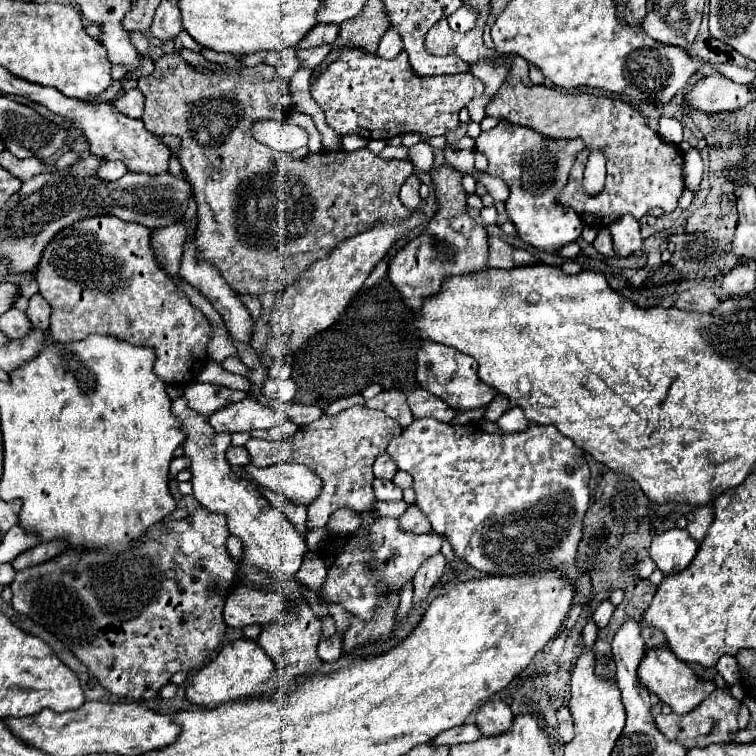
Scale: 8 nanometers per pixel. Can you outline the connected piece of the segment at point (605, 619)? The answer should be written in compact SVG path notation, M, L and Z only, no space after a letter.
M609 600L603 601L597 609L595 609L595 613L591 615L591 619L595 621L595 625L599 627L599 629L603 629L607 623L609 623L609 619L611 619L611 615L613 615L613 605L609 603Z

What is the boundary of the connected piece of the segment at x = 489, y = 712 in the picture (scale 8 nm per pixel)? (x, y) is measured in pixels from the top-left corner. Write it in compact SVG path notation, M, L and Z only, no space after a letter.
M495 699L495 701L487 701L481 707L477 707L475 719L483 735L499 735L507 731L507 727L511 727L513 713L501 699Z

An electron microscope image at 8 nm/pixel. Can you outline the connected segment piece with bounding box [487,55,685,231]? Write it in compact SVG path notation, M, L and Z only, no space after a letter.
M507 55L507 63L511 63L511 71L503 87L495 93L495 99L487 105L489 117L535 129L537 133L543 133L543 137L551 139L583 139L587 147L603 149L607 157L607 179L603 191L597 195L587 195L583 191L583 171L589 151L579 151L579 155L575 155L569 181L563 187L563 193L557 195L555 203L575 209L583 223L597 231L609 227L625 213L641 219L655 207L665 213L677 209L679 197L685 189L683 151L671 143L665 143L653 129L649 129L639 111L621 99L605 95L561 93L553 87L533 85L527 77L527 61L519 55Z

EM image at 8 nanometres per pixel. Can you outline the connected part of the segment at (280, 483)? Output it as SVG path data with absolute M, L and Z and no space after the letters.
M247 463L245 471L259 485L265 485L277 493L283 493L295 505L309 505L321 493L321 479L303 465L255 467Z

